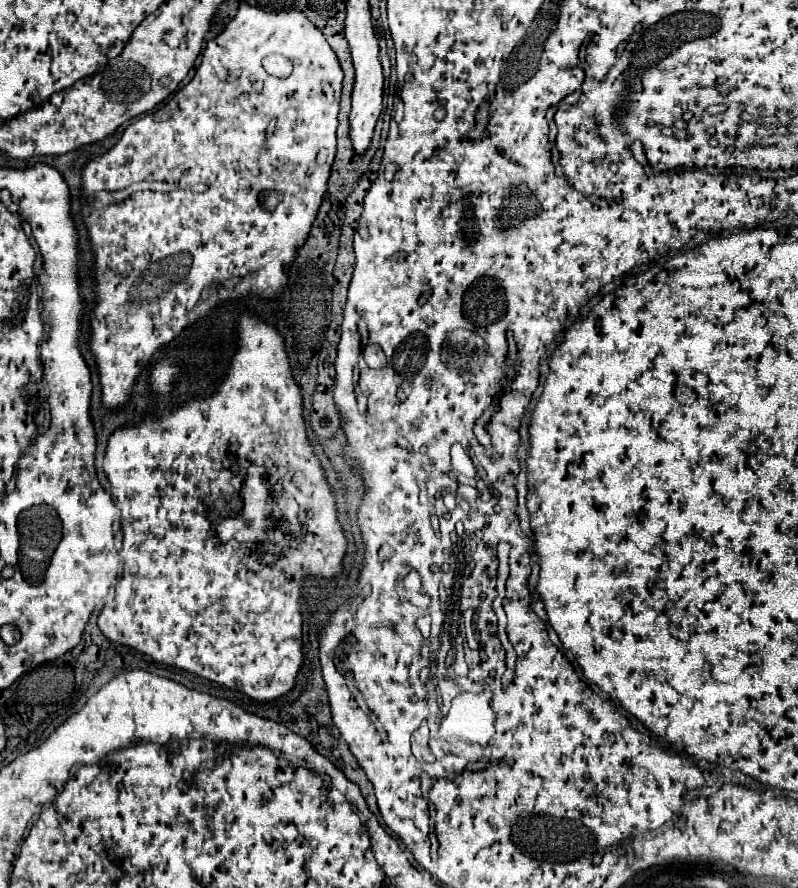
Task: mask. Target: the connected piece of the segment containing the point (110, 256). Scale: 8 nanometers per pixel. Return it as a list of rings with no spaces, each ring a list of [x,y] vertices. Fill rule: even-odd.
[[[241,5],[239,7],[239,11],[237,11],[237,15],[235,15],[235,19],[233,21],[229,21],[229,25],[227,25],[227,29],[219,35],[219,37],[215,37],[213,41],[209,41],[207,43],[207,49],[203,51],[203,61],[201,61],[201,65],[199,65],[199,71],[195,73],[195,77],[183,87],[183,89],[179,89],[175,95],[173,95],[173,99],[169,101],[169,103],[165,103],[163,107],[159,107],[155,113],[147,113],[145,117],[141,117],[139,121],[135,121],[135,123],[131,123],[127,129],[125,129],[125,133],[123,133],[123,137],[117,141],[117,145],[113,147],[113,149],[109,149],[105,155],[101,155],[96,159],[93,159],[87,163],[82,171],[82,182],[83,182],[83,189],[94,189],[94,191],[101,191],[101,189],[106,189],[108,191],[116,191],[123,189],[123,187],[127,187],[127,185],[131,185],[133,181],[171,181],[171,183],[179,183],[177,184],[177,191],[171,191],[171,193],[161,193],[161,192],[153,192],[153,191],[145,191],[145,192],[136,192],[132,194],[130,197],[125,199],[122,202],[112,203],[109,206],[106,206],[100,210],[91,210],[89,215],[83,216],[84,225],[88,229],[91,245],[93,245],[93,251],[95,251],[95,257],[97,257],[97,263],[95,263],[95,279],[97,279],[97,305],[95,305],[95,311],[93,311],[93,315],[91,315],[91,323],[93,323],[93,335],[91,335],[91,351],[93,351],[93,357],[95,357],[95,361],[97,361],[97,367],[99,367],[99,379],[101,379],[101,387],[103,387],[103,407],[107,407],[107,409],[119,409],[119,407],[123,407],[127,401],[129,401],[129,395],[131,395],[131,387],[133,387],[133,381],[137,379],[139,375],[139,371],[141,365],[144,364],[146,361],[145,359],[150,357],[150,364],[152,364],[152,357],[153,355],[163,347],[163,345],[167,345],[167,343],[171,343],[187,325],[191,325],[191,323],[195,323],[195,321],[199,321],[201,317],[205,317],[205,313],[211,309],[211,307],[215,307],[217,303],[223,303],[225,299],[233,299],[233,297],[237,297],[237,279],[241,277],[241,279],[245,279],[245,277],[249,277],[247,281],[253,281],[253,289],[257,291],[257,293],[261,293],[263,297],[273,297],[273,295],[277,295],[279,293],[279,289],[283,289],[283,285],[287,283],[287,273],[285,273],[285,265],[283,265],[283,259],[293,259],[293,255],[295,255],[295,251],[297,251],[297,247],[305,241],[305,237],[309,235],[309,229],[311,229],[311,223],[315,221],[315,215],[317,215],[317,209],[319,209],[319,205],[321,205],[321,199],[323,199],[323,193],[325,193],[325,189],[327,189],[327,179],[329,179],[329,171],[331,171],[331,163],[333,163],[333,159],[335,159],[335,147],[337,147],[337,125],[339,125],[339,121],[337,121],[337,113],[339,113],[339,97],[341,97],[341,81],[343,81],[343,71],[341,71],[341,67],[339,67],[339,61],[337,61],[337,57],[335,57],[335,53],[333,53],[333,49],[329,47],[329,43],[325,41],[325,37],[323,37],[323,33],[301,13],[301,11],[285,11],[285,13],[265,13],[265,11],[261,11],[261,9],[257,9],[257,7],[249,7],[249,5]],[[263,53],[281,53],[281,55],[285,55],[285,57],[291,57],[291,63],[293,63],[293,73],[287,77],[287,79],[275,79],[275,77],[269,77],[269,73],[265,73],[265,69],[263,69],[263,65],[261,65],[261,61],[263,61]],[[193,181],[197,181],[197,184],[194,184],[194,187],[198,189],[205,188],[201,192],[193,192],[193,187],[189,187],[189,189],[179,189],[179,185],[185,185],[185,183],[193,183]],[[205,277],[209,277],[209,289],[213,289],[213,285],[215,285],[215,299],[205,299],[205,301],[201,301],[201,297],[205,297]],[[165,289],[165,297],[161,297],[161,301],[145,301],[145,305],[141,305],[141,301],[129,301],[129,293],[131,293],[131,299],[151,299],[151,297],[157,297],[161,291]]]

